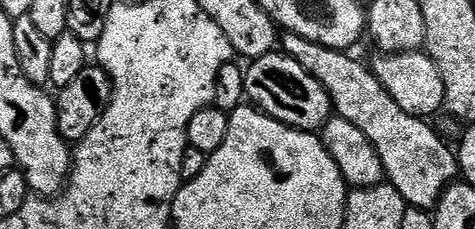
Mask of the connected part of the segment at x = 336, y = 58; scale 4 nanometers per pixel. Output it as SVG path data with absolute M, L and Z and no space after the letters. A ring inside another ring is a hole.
M285 32L282 37L282 49L293 57L314 79L326 87L332 100L335 116L345 117L358 131L362 131L370 139L374 151L380 156L384 165L387 184L393 185L402 195L402 199L413 209L425 211L435 210L436 204L449 185L458 177L458 157L452 149L431 129L429 122L423 117L406 115L398 103L378 83L371 68L354 58L347 52L338 49L327 49L310 39L302 39L302 35Z

